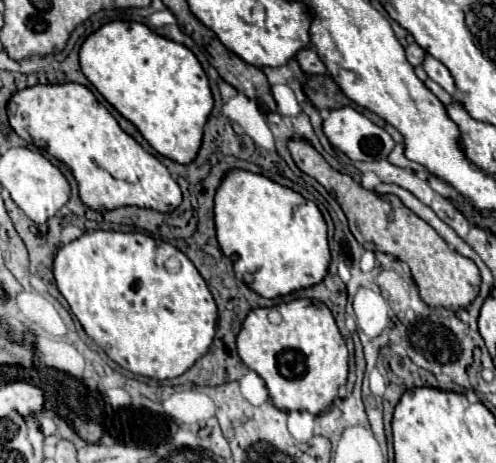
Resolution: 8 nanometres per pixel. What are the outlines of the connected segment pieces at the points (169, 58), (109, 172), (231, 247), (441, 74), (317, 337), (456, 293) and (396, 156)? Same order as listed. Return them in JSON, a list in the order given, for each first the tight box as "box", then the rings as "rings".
[{"box":[80,21,214,165],"rings":[[[112,21],[84,41],[80,67],[102,97],[134,123],[160,155],[180,165],[196,159],[214,99],[208,77],[190,49],[152,33],[142,23]]]},{"box":[8,85,182,213],"rings":[[[34,85],[18,91],[8,103],[8,119],[24,141],[32,141],[70,167],[78,181],[78,195],[92,211],[146,207],[172,213],[182,203],[182,191],[168,169],[124,133],[108,109],[84,85]]]},{"box":[214,171,330,299],"rings":[[[230,171],[222,181],[216,199],[214,199],[214,217],[216,217],[216,237],[222,253],[232,261],[234,273],[250,289],[266,299],[276,299],[292,291],[308,289],[318,285],[328,275],[330,265],[330,247],[326,235],[326,223],[318,207],[304,199],[300,193],[280,187],[262,175],[250,171]]]},{"box":[422,55,456,95],"rings":[[[426,55],[422,67],[424,67],[424,71],[428,73],[428,77],[430,77],[432,81],[436,81],[448,95],[454,95],[454,93],[456,93],[456,85],[454,85],[454,79],[452,79],[450,71],[448,71],[438,59],[434,59],[432,55]]]},{"box":[236,299,346,415],"rings":[[[310,299],[250,311],[236,343],[244,365],[264,379],[272,403],[284,413],[308,411],[322,415],[338,397],[338,387],[346,385],[346,343],[328,307],[314,305]]]},{"box":[288,139,480,311],"rings":[[[290,139],[288,151],[300,171],[314,177],[328,193],[336,197],[338,205],[342,207],[348,219],[348,227],[352,235],[358,239],[358,243],[364,249],[372,253],[388,253],[408,263],[416,279],[420,297],[428,307],[446,307],[452,311],[468,309],[468,305],[480,293],[480,271],[474,261],[452,251],[448,243],[426,221],[422,221],[418,215],[406,209],[398,197],[394,195],[382,197],[374,191],[366,191],[348,175],[334,171],[308,141]]]},{"box":[388,143,428,173],"rings":[[[396,143],[396,147],[394,147],[392,153],[388,155],[388,161],[390,161],[392,165],[396,165],[396,167],[406,167],[406,169],[412,169],[412,171],[416,171],[416,173],[428,173],[422,165],[406,159],[406,155],[404,155],[404,145],[402,145],[402,143]]]}]

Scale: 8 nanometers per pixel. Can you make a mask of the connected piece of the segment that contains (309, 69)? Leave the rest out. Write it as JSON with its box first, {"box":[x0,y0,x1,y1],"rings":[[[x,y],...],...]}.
{"box":[296,49,326,73],"rings":[[[300,49],[296,53],[296,61],[300,63],[302,71],[306,71],[306,73],[326,73],[324,63],[318,59],[314,49]]]}

